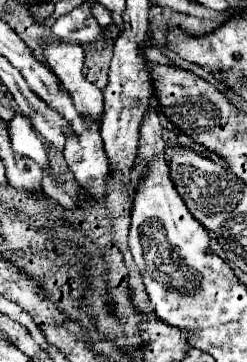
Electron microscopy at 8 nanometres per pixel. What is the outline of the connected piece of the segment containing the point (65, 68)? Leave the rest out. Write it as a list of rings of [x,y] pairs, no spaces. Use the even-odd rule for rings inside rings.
[[[44,42],[42,54],[46,58],[46,64],[64,84],[64,88],[72,94],[76,110],[84,116],[84,120],[98,122],[104,112],[104,98],[102,92],[80,72],[84,62],[82,46],[70,42]]]

